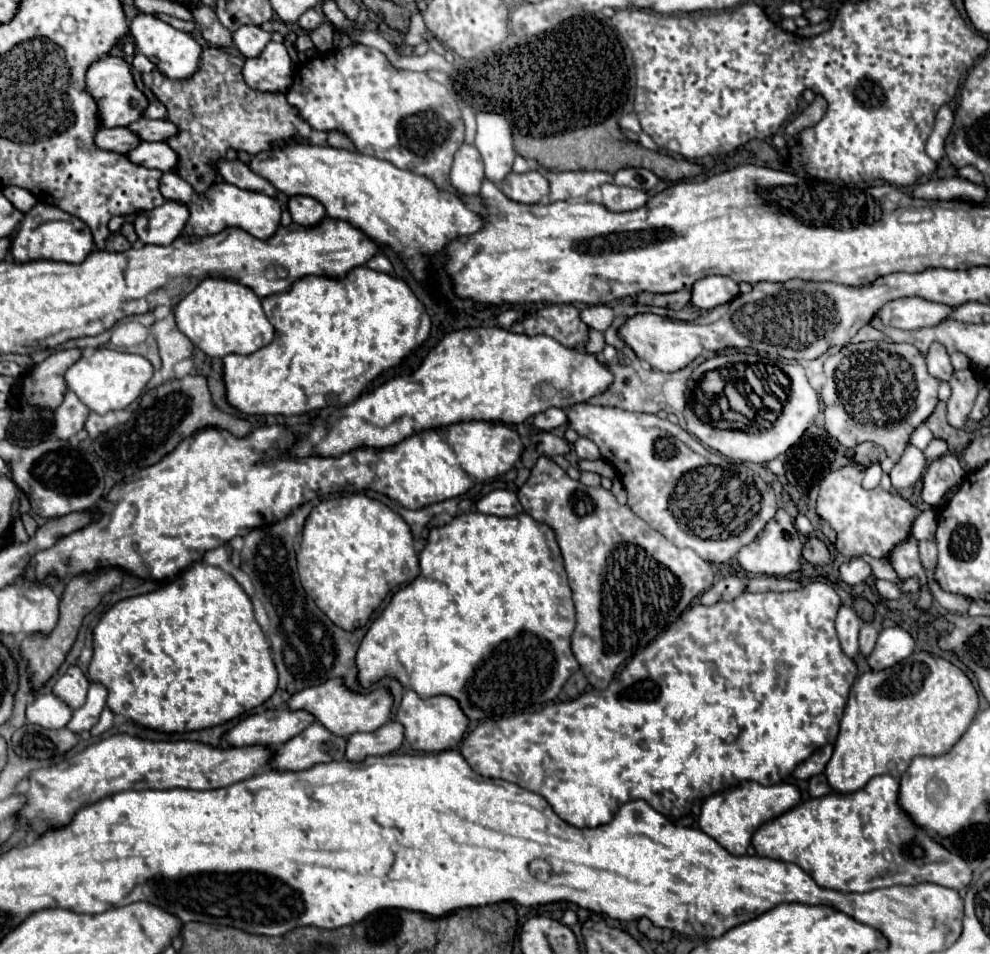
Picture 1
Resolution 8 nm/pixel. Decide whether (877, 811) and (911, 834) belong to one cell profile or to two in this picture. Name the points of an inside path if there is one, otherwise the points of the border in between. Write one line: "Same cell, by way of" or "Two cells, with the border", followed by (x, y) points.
Same cell, by way of (885, 818)

